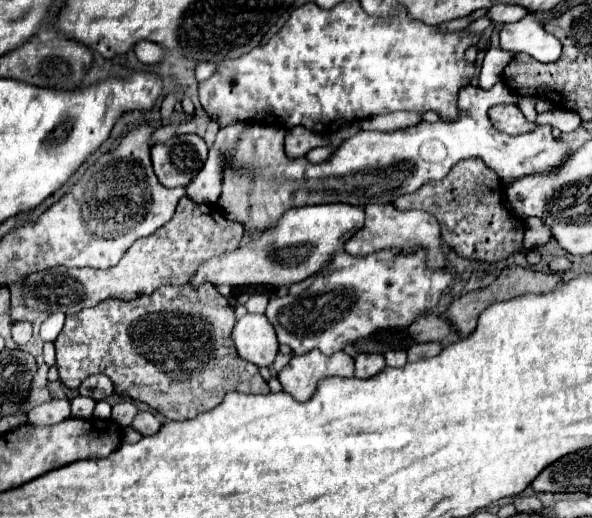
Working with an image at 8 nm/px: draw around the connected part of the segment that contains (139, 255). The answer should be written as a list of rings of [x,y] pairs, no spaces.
[[[182,198],[172,220],[164,228],[158,228],[154,234],[136,240],[132,248],[124,254],[120,264],[116,264],[114,268],[96,270],[56,266],[28,276],[24,280],[24,304],[32,310],[48,314],[76,314],[82,308],[100,304],[102,300],[134,300],[142,294],[152,294],[158,286],[164,284],[182,286],[190,282],[200,262],[236,250],[242,240],[242,234],[244,228],[238,222],[226,220],[216,204],[196,204],[188,198]]]

